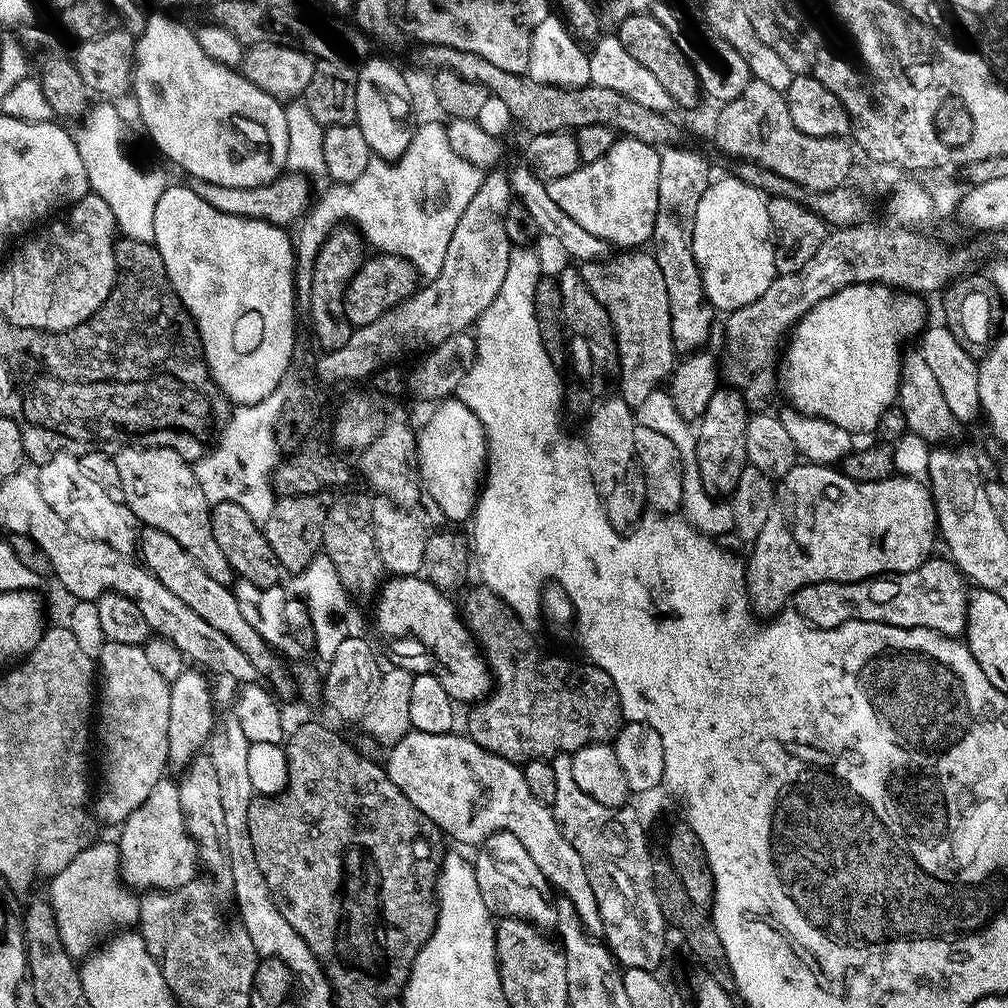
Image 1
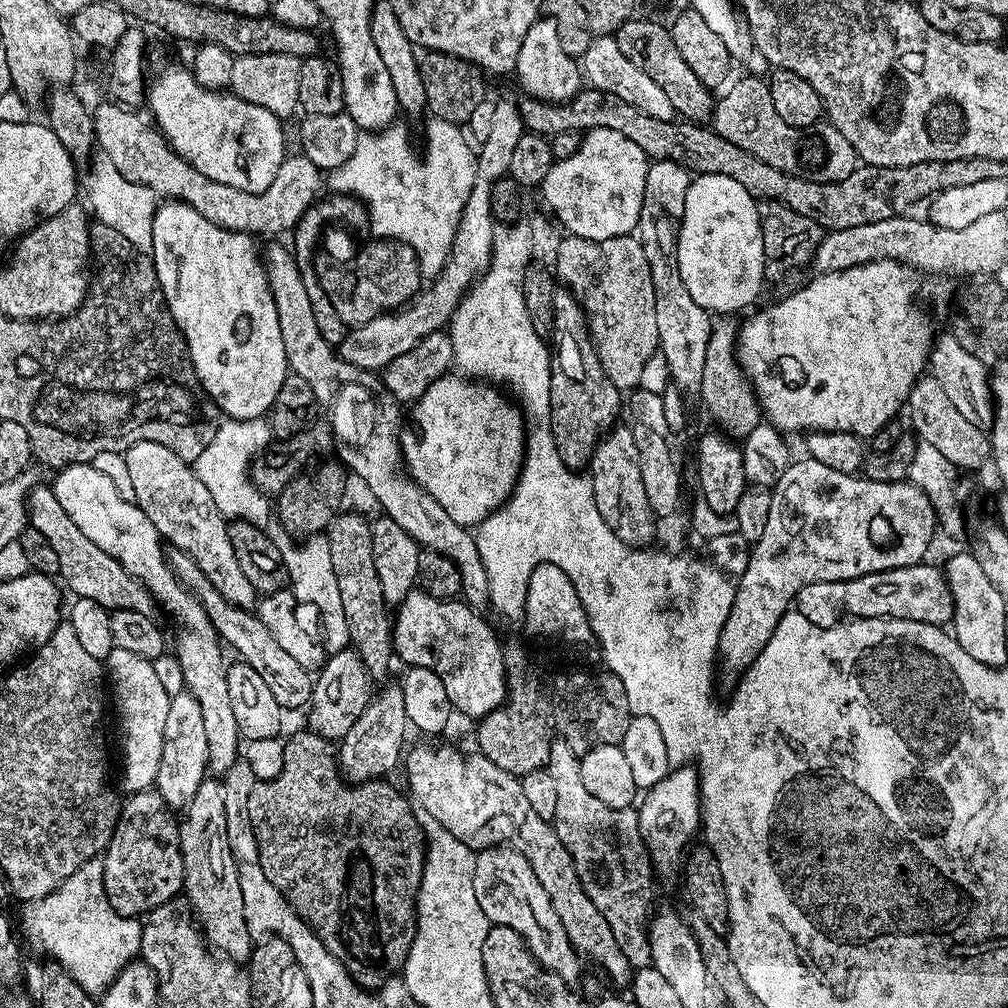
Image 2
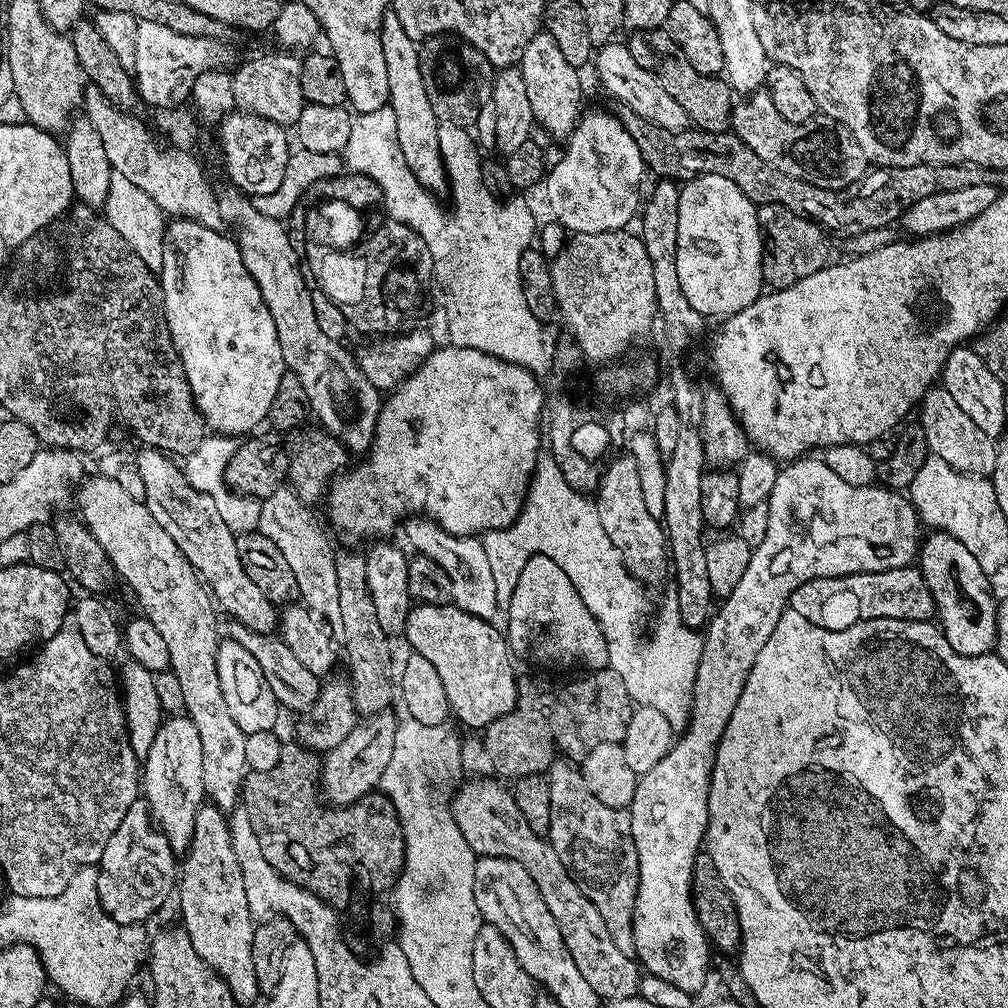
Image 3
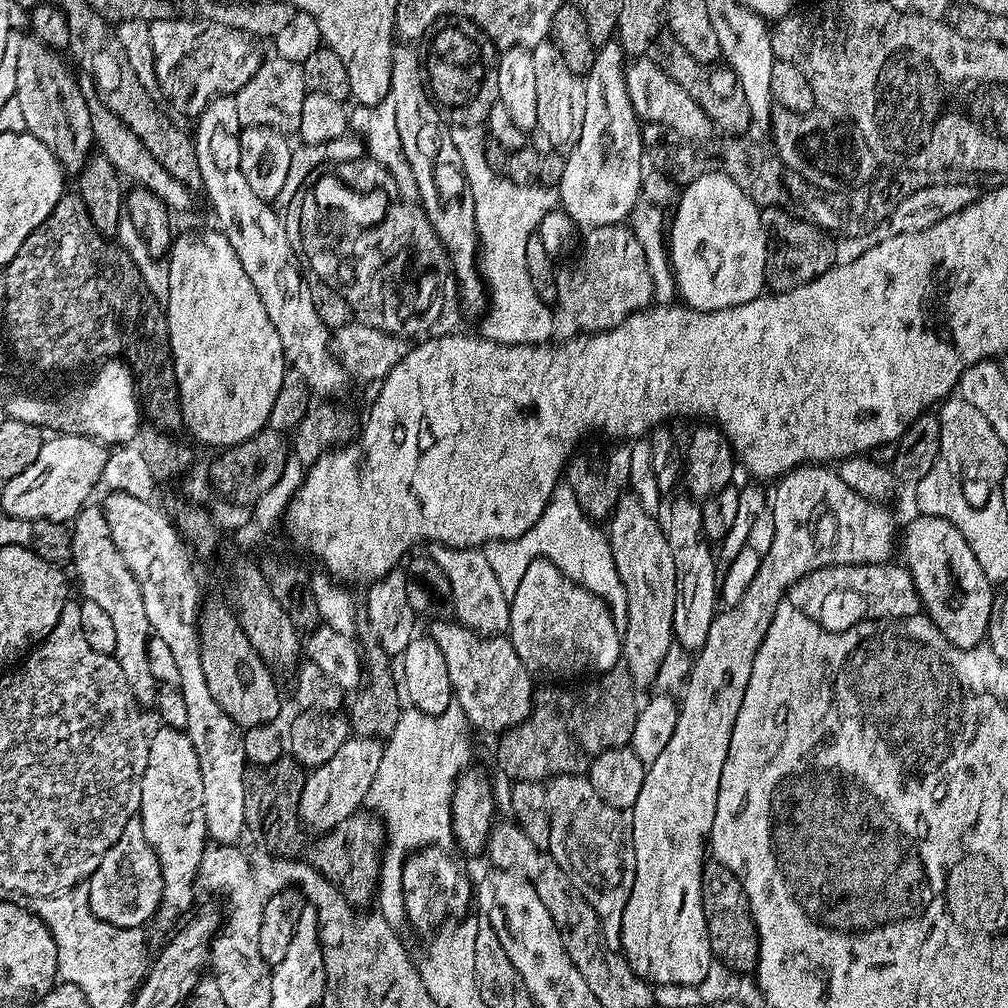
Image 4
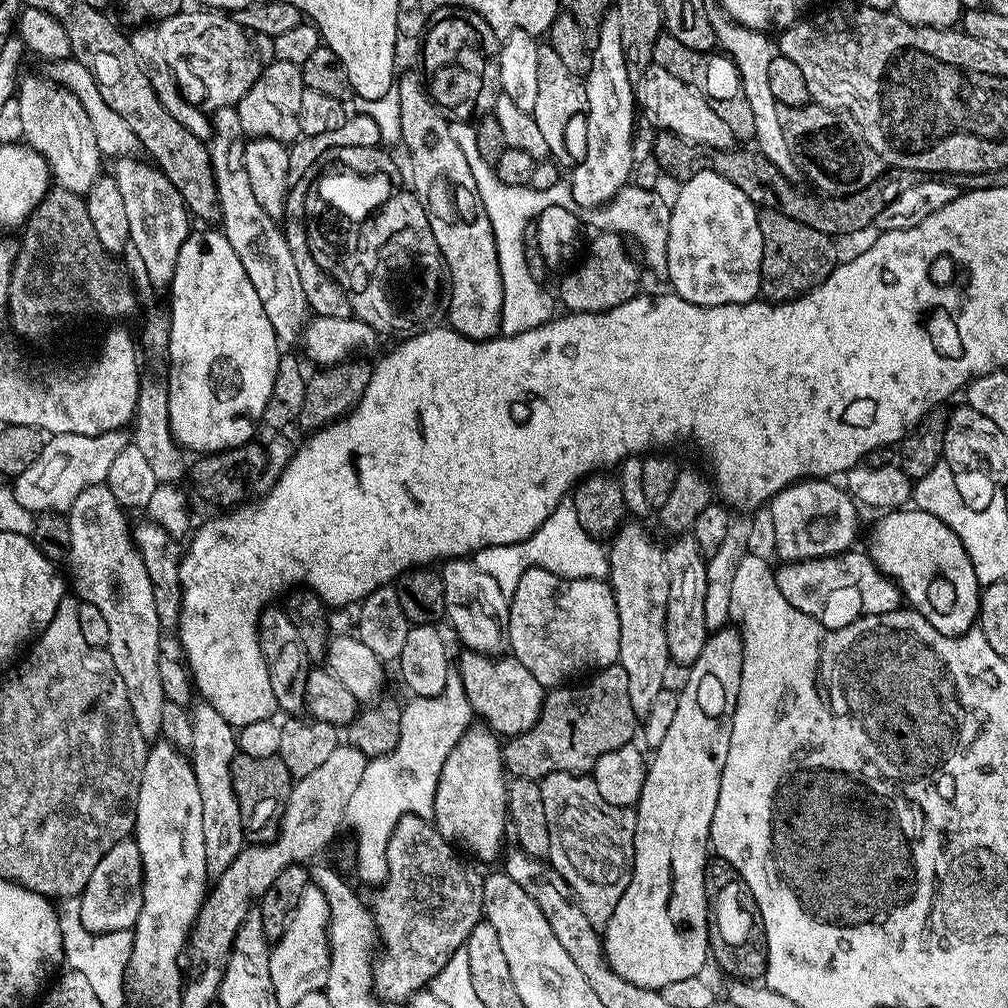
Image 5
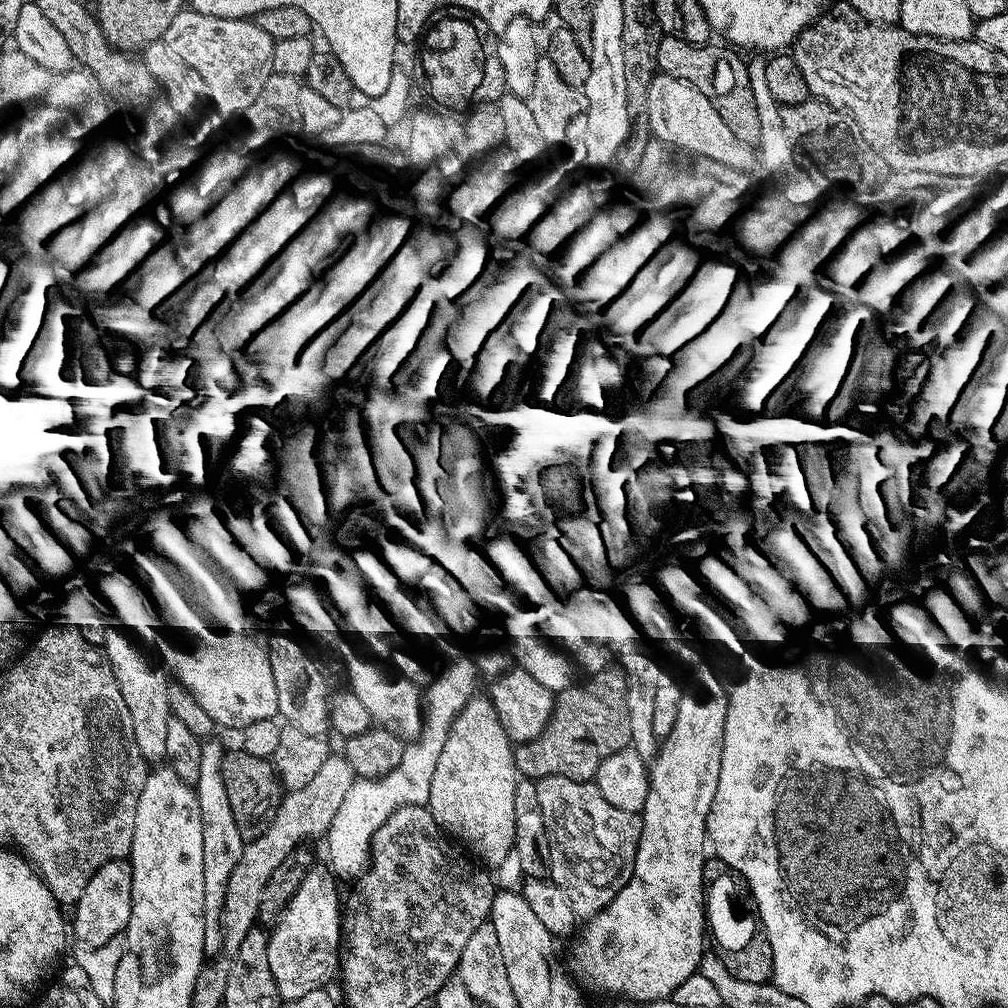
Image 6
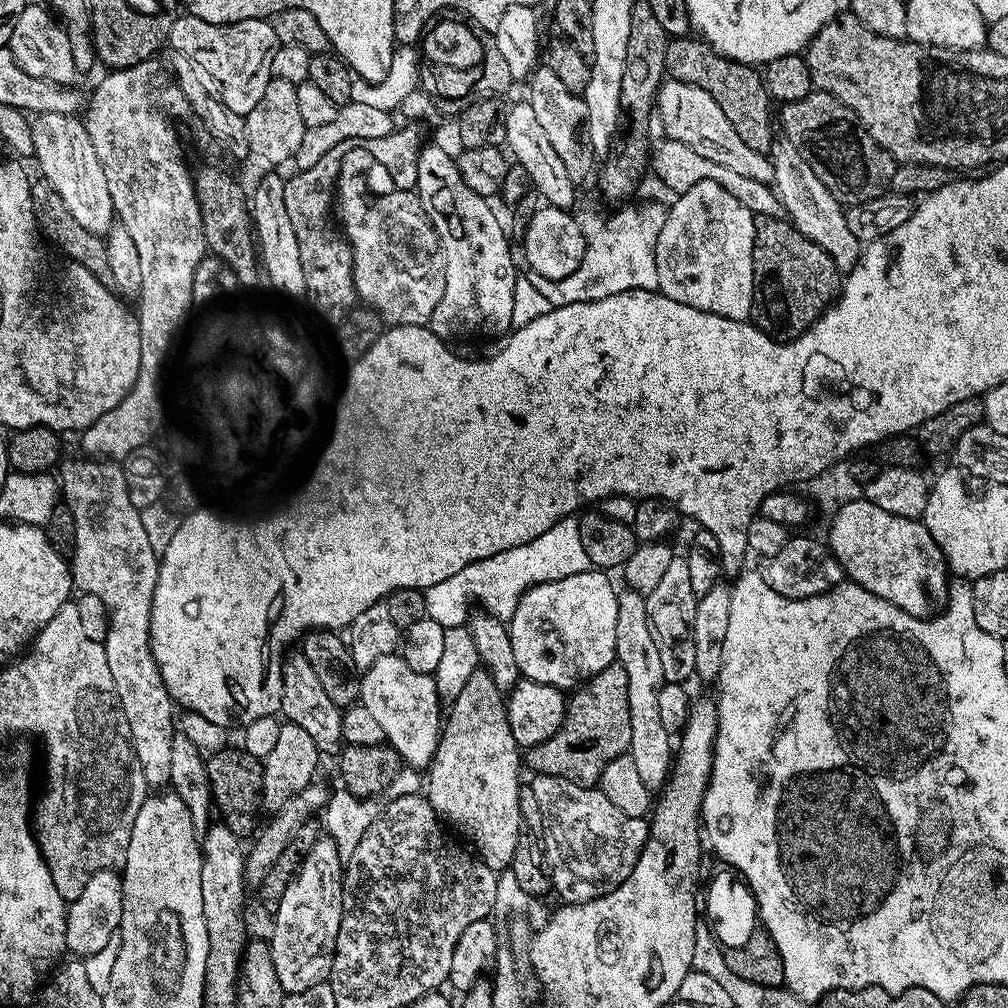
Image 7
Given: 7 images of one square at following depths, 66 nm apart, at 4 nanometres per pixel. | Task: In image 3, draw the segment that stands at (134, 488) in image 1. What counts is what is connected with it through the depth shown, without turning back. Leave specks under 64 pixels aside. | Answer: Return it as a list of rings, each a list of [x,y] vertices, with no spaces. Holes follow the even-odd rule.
[[[141,447],[135,453],[134,459],[138,466],[138,474],[142,474],[142,486],[144,487],[143,502],[153,514],[155,521],[166,530],[173,538],[175,545],[182,550],[186,558],[189,559],[190,566],[196,569],[197,575],[206,585],[211,593],[213,601],[218,605],[219,611],[224,612],[235,623],[246,626],[258,634],[272,634],[278,628],[278,608],[268,597],[266,592],[260,589],[258,582],[250,578],[250,574],[244,565],[244,557],[238,554],[236,545],[237,535],[232,533],[230,528],[222,522],[218,509],[214,506],[213,498],[209,494],[204,494],[199,490],[194,490],[184,477],[184,469],[173,457],[163,453],[159,448]]]

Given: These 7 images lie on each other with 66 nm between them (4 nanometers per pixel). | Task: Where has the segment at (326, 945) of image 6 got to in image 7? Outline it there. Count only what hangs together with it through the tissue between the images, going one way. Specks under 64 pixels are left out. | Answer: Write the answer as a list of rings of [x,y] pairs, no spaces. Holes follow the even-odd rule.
[[[318,838],[310,846],[310,850],[304,853],[304,860],[300,864],[300,869],[296,871],[296,877],[290,882],[286,894],[282,894],[280,905],[274,909],[276,925],[274,926],[274,936],[270,941],[271,952],[273,956],[274,968],[277,970],[278,981],[281,982],[282,990],[285,994],[289,992],[301,992],[310,990],[310,986],[318,986],[325,983],[332,975],[332,956],[336,952],[336,943],[338,942],[338,926],[342,922],[342,894],[344,893],[344,870],[345,861],[340,859],[338,846],[334,844],[331,838]]]

